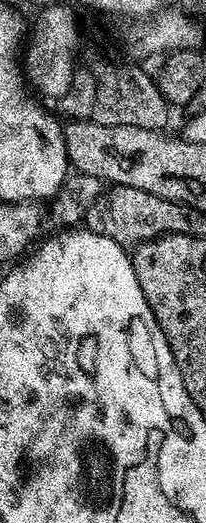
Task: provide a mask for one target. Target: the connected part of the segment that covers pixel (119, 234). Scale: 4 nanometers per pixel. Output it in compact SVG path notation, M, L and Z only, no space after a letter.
M113 185L108 188L109 200L98 198L85 210L83 223L90 231L122 245L136 245L147 239L154 239L164 233L185 233L190 230L186 208L175 200L164 199L143 189L131 189L127 185Z

